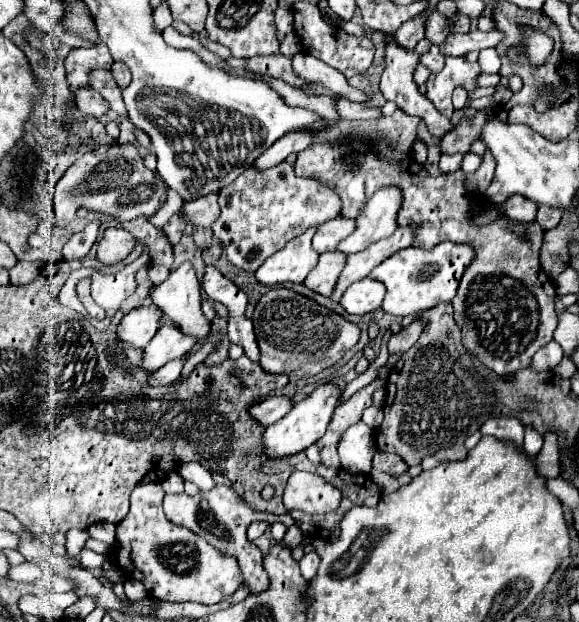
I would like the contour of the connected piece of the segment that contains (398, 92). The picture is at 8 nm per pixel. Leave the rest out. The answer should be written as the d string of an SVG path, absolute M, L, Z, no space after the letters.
M388 37L388 43L386 43L386 69L382 73L382 81L380 81L380 91L384 95L386 101L394 101L398 105L398 109L402 109L406 115L416 115L424 121L426 129L430 135L434 137L442 137L446 135L448 131L452 131L456 127L456 123L446 117L444 113L440 113L424 95L420 95L418 91L418 85L412 81L412 73L414 73L414 67L418 63L418 55L414 51L408 51L408 49L402 49L396 45L396 41L392 37Z

